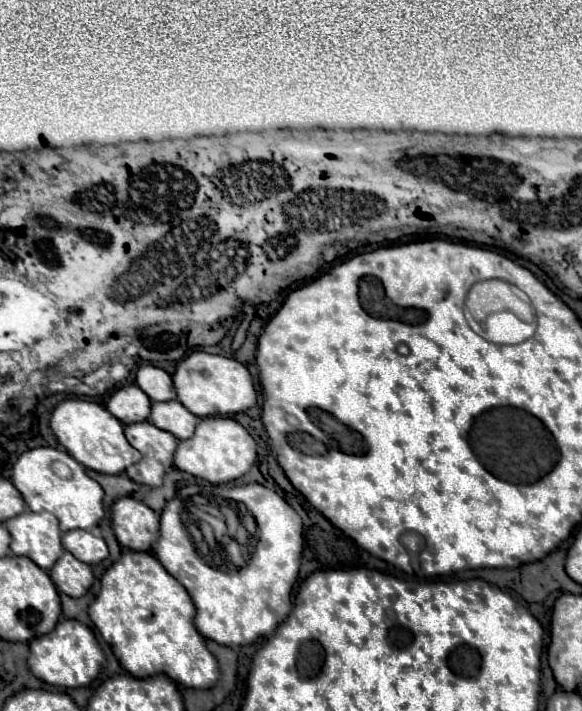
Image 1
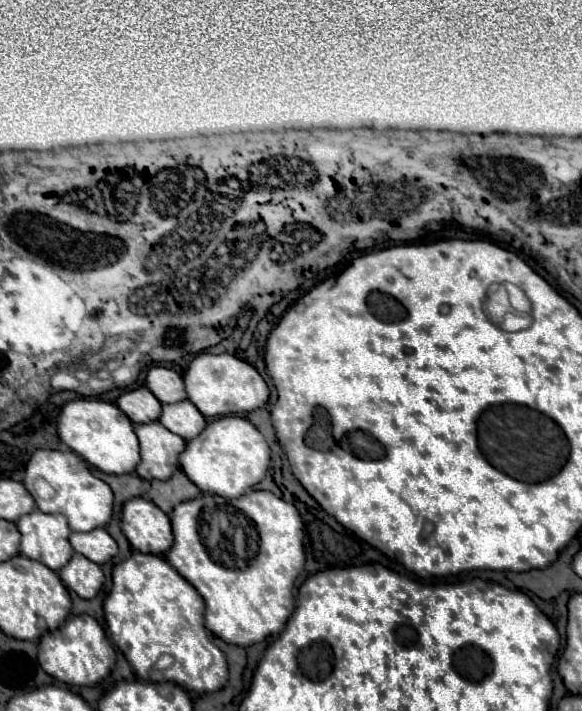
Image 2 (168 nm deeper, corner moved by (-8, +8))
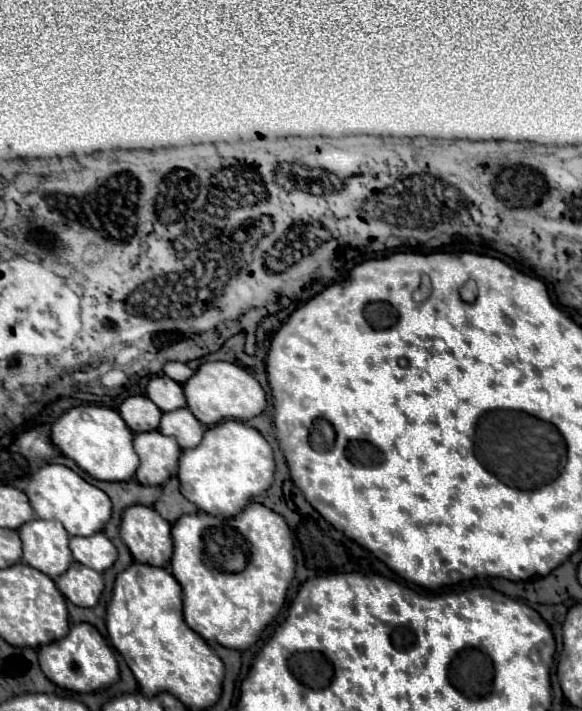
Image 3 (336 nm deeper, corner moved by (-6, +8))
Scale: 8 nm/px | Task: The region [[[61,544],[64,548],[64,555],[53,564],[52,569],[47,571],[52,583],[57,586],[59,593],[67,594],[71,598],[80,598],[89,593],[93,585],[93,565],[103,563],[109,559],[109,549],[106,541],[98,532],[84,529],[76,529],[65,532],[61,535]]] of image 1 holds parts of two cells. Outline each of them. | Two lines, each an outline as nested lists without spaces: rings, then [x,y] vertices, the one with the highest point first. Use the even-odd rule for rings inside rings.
[[[76,529],[65,532],[61,535],[61,544],[64,551],[91,567],[109,560],[108,545],[94,530]]]
[[[64,551],[64,555],[47,571],[52,583],[57,586],[59,593],[67,594],[71,598],[80,598],[89,593],[93,585],[93,568],[77,560],[73,554]]]

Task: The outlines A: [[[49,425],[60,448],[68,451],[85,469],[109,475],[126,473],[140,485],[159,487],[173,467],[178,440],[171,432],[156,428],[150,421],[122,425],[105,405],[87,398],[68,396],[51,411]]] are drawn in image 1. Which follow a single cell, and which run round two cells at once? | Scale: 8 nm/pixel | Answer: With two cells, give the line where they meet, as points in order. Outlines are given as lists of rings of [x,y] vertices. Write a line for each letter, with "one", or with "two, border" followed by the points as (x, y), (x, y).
A: two, border (124, 425), (123, 433), (127, 441), (140, 454), (140, 458), (125, 472)

